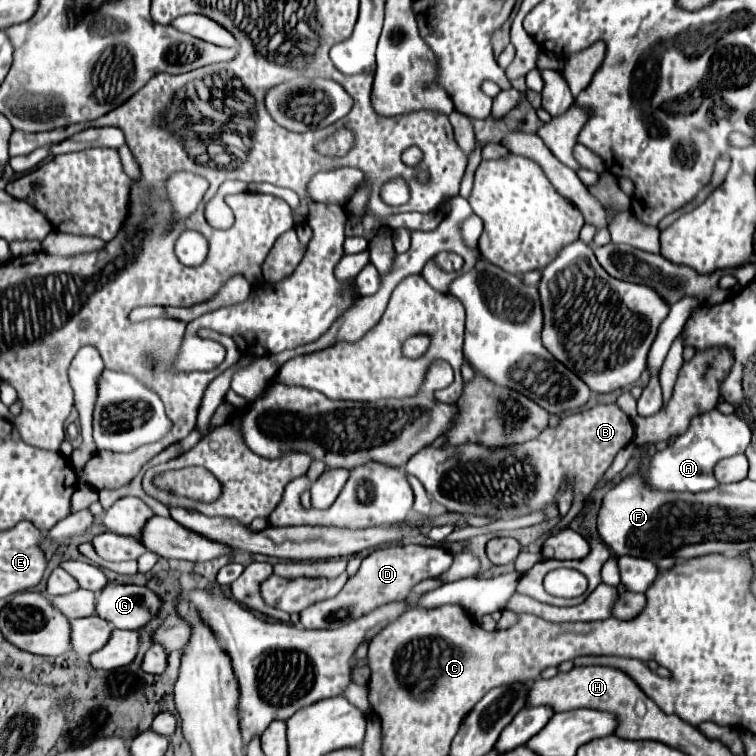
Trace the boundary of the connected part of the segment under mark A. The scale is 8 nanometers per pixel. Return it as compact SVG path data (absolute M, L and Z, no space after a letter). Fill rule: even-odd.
M713 409L709 413L695 417L685 435L681 435L671 447L655 453L645 473L645 479L653 489L661 491L709 491L717 487L717 481L713 479L715 463L725 457L743 453L749 441L751 429L737 415L723 415L721 411Z

